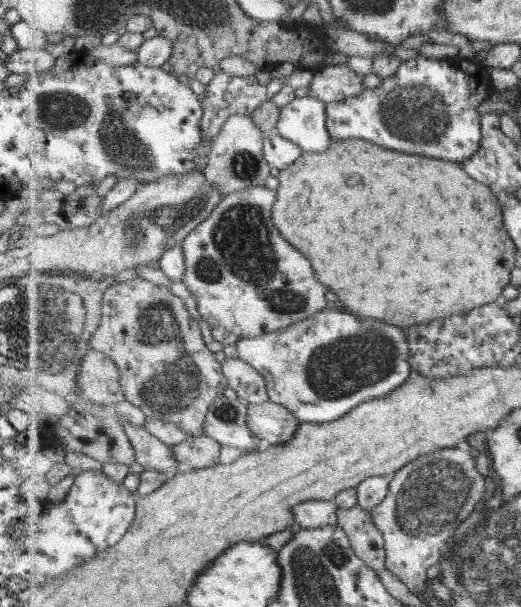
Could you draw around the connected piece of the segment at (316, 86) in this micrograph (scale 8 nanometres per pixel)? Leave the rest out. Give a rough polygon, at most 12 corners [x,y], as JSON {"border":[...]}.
{"border":[[347,64],[316,71],[309,95],[325,103],[362,95],[364,76]]}

